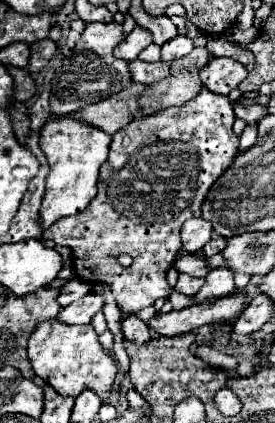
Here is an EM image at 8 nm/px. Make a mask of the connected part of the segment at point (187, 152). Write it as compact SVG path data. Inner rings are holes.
M203 88L197 98L193 98L191 102L187 102L185 106L181 108L167 108L163 112L157 112L153 116L147 116L143 120L133 120L131 124L127 124L125 128L121 128L119 132L113 134L113 142L111 142L111 148L109 148L109 158L107 162L101 166L101 174L99 174L99 192L97 196L89 202L89 206L79 212L77 216L67 216L67 218L61 218L59 222L55 222L49 230L43 232L43 238L45 240L53 240L55 244L61 244L61 246L67 246L71 248L73 252L73 266L75 266L75 276L79 280L85 280L89 284L107 284L117 300L117 306L121 312L135 312L135 310L141 310L145 306L153 306L157 298L167 298L171 294L171 288L167 284L167 270L171 268L171 262L175 258L175 254L181 250L181 226L185 224L185 220L189 218L197 218L201 216L201 204L209 192L209 188L213 186L213 182L231 166L231 162L235 160L237 156L237 146L239 146L239 138L237 134L233 132L233 122L235 122L235 114L233 114L233 104L227 96L221 96L221 94L213 94L209 92L207 88ZM117 254L129 254L133 258L133 264L129 268L123 268L117 264L115 256Z

